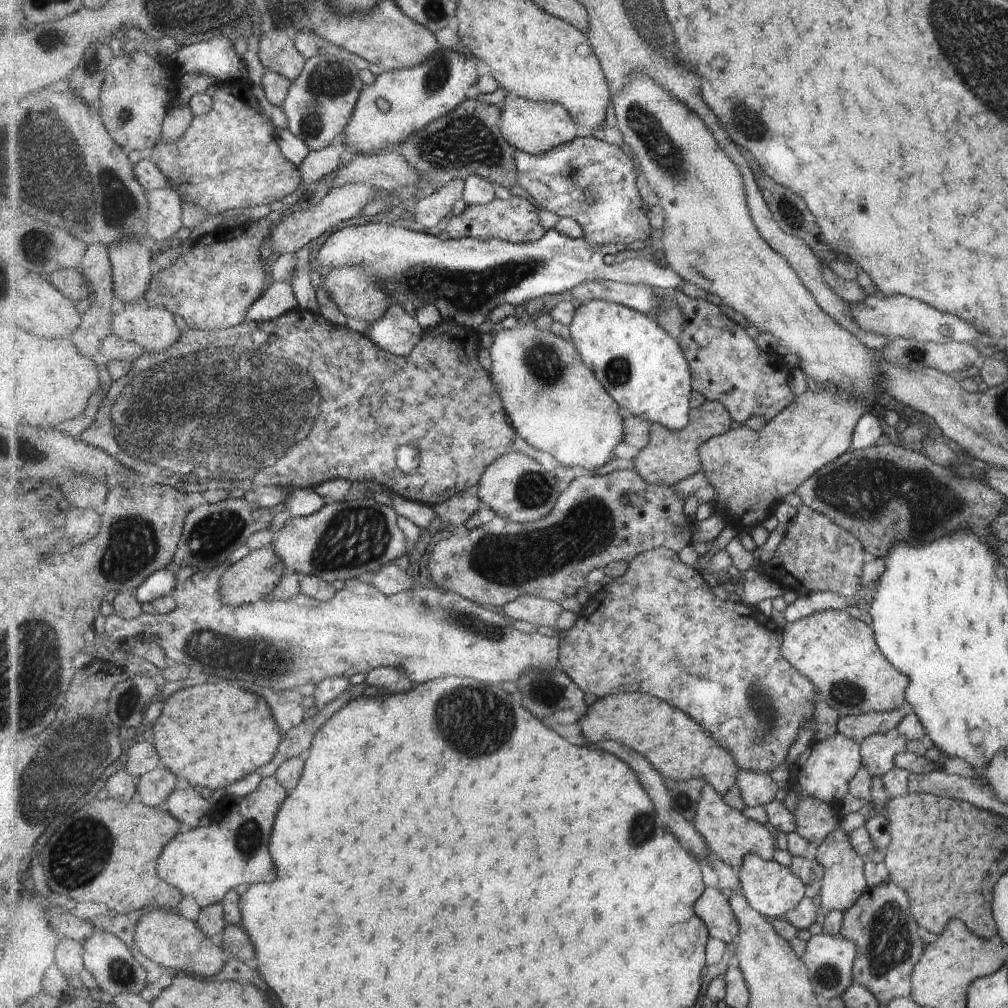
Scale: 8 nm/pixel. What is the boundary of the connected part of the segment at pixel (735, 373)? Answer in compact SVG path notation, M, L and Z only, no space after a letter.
M680 289L666 294L676 298L687 319L680 345L690 363L692 387L706 400L723 404L733 420L741 424L757 415L773 418L796 401L793 390L787 386L790 368L773 351L761 350L745 327L722 311L717 299L702 294L693 299Z

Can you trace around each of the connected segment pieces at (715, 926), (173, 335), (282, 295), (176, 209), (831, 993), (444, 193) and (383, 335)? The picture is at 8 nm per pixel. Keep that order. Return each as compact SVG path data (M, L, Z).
M707 886L695 908L709 929L710 936L724 943L737 942L740 926L730 902L715 887Z
M143 298L116 307L114 333L140 344L147 353L162 353L169 350L182 334L173 316L166 308L150 307Z
M293 269L290 279L273 281L264 290L264 294L254 302L248 310L249 321L263 322L278 319L292 310L298 309L293 294L293 278L297 276L297 269Z
M173 189L146 191L150 202L149 240L169 240L183 226L180 196Z
M838 934L835 936L811 935L805 943L803 956L800 958L809 972L811 986L816 996L821 999L834 999L845 992L853 982L851 971L857 949L851 940L845 940Z
M456 178L437 191L419 199L414 206L413 217L416 222L427 228L435 228L445 216L449 216L455 202L463 199L466 181Z
M393 304L382 319L367 324L365 336L369 337L378 347L388 353L406 357L421 342L424 331L416 315L410 315L403 307Z

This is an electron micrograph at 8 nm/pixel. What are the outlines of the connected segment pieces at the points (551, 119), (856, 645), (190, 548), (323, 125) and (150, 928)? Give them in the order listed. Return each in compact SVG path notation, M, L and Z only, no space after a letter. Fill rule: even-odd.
M519 96L506 97L501 107L502 120L500 129L503 136L517 149L532 155L542 155L561 145L566 145L578 138L579 125L570 116L570 112L559 103L545 100L532 101Z
M821 611L800 618L797 622L787 623L783 629L784 641L781 646L783 656L811 681L825 704L839 717L903 710L907 677L883 658L875 644L870 626L861 619L850 617L846 611Z
M228 497L216 503L203 503L203 506L187 516L183 540L179 544L179 552L175 554L175 562L183 568L191 568L193 576L212 571L225 564L241 546L245 546L255 532L269 528L273 524L273 518L275 515L272 509L249 502L245 497Z
M321 55L306 60L301 76L292 81L282 110L285 112L287 128L303 140L311 151L337 143L338 136L344 134L354 108L362 95L364 82L360 68L349 59L335 55Z
M152 908L137 923L134 939L140 951L148 959L191 975L213 976L223 970L223 965L229 957L223 945L213 944L211 937L203 932L197 921L186 920L177 910Z

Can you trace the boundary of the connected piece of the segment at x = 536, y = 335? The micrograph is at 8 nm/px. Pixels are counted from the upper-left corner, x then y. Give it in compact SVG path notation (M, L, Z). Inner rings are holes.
M532 319L524 327L498 331L489 353L492 361L490 379L497 386L499 396L505 402L503 406L507 408L520 438L537 450L551 454L561 466L580 466L592 472L612 460L615 446L625 441L624 418L619 410L621 405L611 398L592 369L583 362L579 349L571 339L537 328Z

